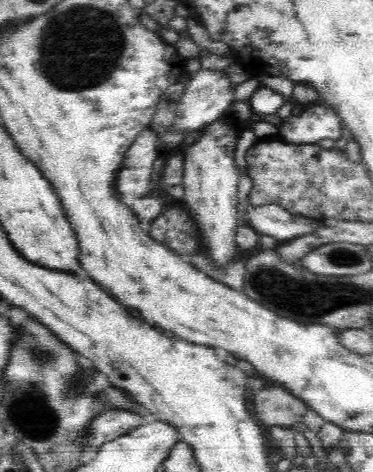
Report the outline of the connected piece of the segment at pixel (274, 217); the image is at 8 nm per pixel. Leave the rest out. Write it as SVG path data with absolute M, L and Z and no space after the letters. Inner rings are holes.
M240 169L238 175L239 184L236 196L239 218L260 235L272 235L283 242L312 233L324 226L322 222L290 213L274 204L253 206L249 202L249 193L253 186L252 179Z

